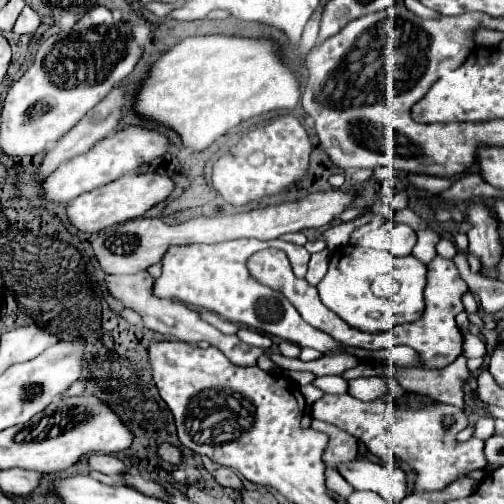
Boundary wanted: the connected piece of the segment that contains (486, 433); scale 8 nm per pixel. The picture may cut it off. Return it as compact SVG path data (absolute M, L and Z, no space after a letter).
M491 417L481 418L474 425L474 437L478 439L488 439L495 431L495 421Z

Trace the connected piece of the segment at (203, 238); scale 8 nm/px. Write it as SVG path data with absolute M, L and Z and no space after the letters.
M338 189L338 191L326 191L326 193L310 193L308 197L294 201L294 203L270 205L264 209L254 209L254 211L236 213L228 217L196 217L196 219L190 219L186 223L176 223L176 225L168 225L162 219L134 219L134 221L106 229L104 235L92 243L92 249L100 267L106 273L112 273L112 275L138 273L138 271L146 271L150 265L160 263L172 245L222 243L222 241L232 241L232 239L242 239L242 237L268 241L284 233L328 225L336 215L340 215L350 205L350 201L352 201L352 195L344 189Z

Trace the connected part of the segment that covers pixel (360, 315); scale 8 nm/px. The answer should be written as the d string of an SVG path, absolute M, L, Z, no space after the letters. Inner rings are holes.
M346 245L334 249L328 273L318 283L318 291L322 303L342 317L350 327L368 333L380 333L398 323L412 323L422 315L424 285L426 265L414 255L396 257L388 251ZM384 273L390 273L392 277L384 277Z

